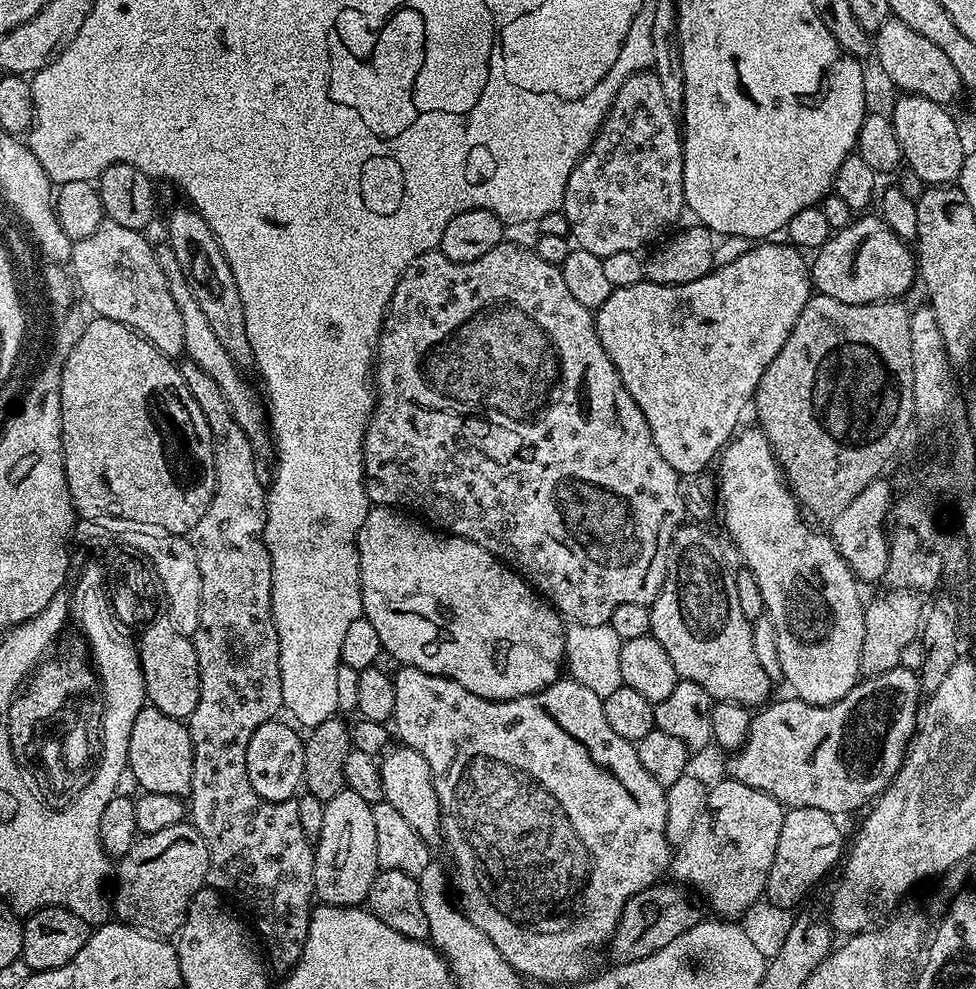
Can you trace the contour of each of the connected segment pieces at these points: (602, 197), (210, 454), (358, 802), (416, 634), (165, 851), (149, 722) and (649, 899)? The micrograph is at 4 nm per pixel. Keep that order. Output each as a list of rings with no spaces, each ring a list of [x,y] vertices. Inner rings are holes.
[[[652,70],[634,72],[620,84],[592,145],[576,163],[566,182],[562,210],[568,219],[571,239],[579,247],[590,250],[590,254],[598,254],[601,258],[623,252],[639,253],[640,248],[646,247],[651,240],[659,241],[659,236],[680,215],[685,215],[682,130],[677,113],[666,102],[665,92]]]
[[[101,316],[89,319],[82,330],[82,338],[78,338],[70,354],[63,357],[60,370],[60,425],[62,426],[62,458],[64,459],[64,477],[70,490],[72,507],[77,517],[93,522],[106,518],[129,520],[137,526],[147,526],[164,534],[182,536],[190,534],[202,514],[212,501],[216,489],[214,474],[214,446],[210,426],[206,426],[206,414],[198,410],[198,402],[194,402],[194,394],[186,390],[186,382],[182,378],[179,367],[169,357],[163,356],[145,336],[140,336],[132,328],[122,326],[122,322],[107,320]]]
[[[347,790],[334,794],[334,798],[330,798],[323,805],[322,815],[318,820],[318,828],[320,824],[320,837],[315,837],[314,840],[314,855],[316,861],[314,862],[314,874],[312,875],[312,890],[315,899],[320,904],[333,904],[334,906],[342,906],[343,908],[355,908],[363,905],[370,894],[370,886],[374,882],[377,872],[381,871],[380,863],[378,862],[378,842],[374,839],[374,814],[372,813],[372,805],[366,802],[366,798],[358,798],[358,794],[349,792]]]
[[[372,506],[368,509],[366,522],[356,539],[356,549],[360,559],[360,593],[364,603],[363,619],[368,620],[370,626],[374,626],[374,630],[378,630],[381,649],[387,655],[389,652],[397,660],[395,662],[397,665],[426,670],[426,674],[445,676],[454,682],[458,682],[458,686],[466,686],[466,690],[470,690],[470,694],[478,694],[487,700],[522,698],[535,692],[541,692],[544,688],[550,687],[561,679],[562,669],[565,667],[565,621],[560,613],[520,573],[508,567],[504,561],[487,552],[482,546],[478,546],[461,536],[445,534],[443,531],[437,530],[435,527],[429,526],[427,523],[395,508]]]
[[[191,822],[183,824],[175,824],[174,826],[166,826],[166,830],[158,830],[149,836],[141,835],[136,841],[136,845],[132,847],[125,856],[119,857],[118,863],[114,868],[114,880],[116,876],[116,900],[114,896],[114,916],[117,921],[132,925],[133,928],[139,928],[149,934],[155,934],[161,938],[172,938],[179,933],[180,928],[184,925],[184,921],[188,919],[188,907],[197,892],[205,887],[208,879],[208,851],[206,850],[206,842],[202,838],[202,834],[198,834],[198,830]]]
[[[144,707],[138,714],[138,718],[134,718],[134,730],[130,730],[128,772],[141,784],[139,787],[145,792],[187,797],[192,791],[192,779],[194,778],[194,746],[190,742],[187,723],[175,720],[170,714],[162,714],[162,710],[157,708]]]
[[[672,882],[653,885],[630,897],[619,918],[615,934],[608,944],[608,951],[615,963],[640,961],[660,950],[669,942],[674,942],[678,935],[692,929],[702,918],[702,913],[685,887]]]

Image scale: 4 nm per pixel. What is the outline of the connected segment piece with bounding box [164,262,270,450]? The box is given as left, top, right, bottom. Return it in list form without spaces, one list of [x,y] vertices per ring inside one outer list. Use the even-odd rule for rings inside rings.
[[[174,262],[165,263],[164,273],[166,274],[166,286],[170,286],[170,298],[174,298],[174,306],[178,306],[178,314],[182,316],[182,338],[187,359],[193,360],[199,368],[210,374],[210,378],[214,378],[214,382],[218,382],[218,390],[222,390],[238,426],[242,426],[253,448],[263,450],[264,447],[269,447],[270,424],[266,419],[265,405],[261,401],[260,404],[256,401],[251,386],[243,380],[245,377],[241,370],[236,368],[234,362],[230,360],[230,355],[226,354],[226,350],[219,345],[219,339],[214,336],[210,323],[206,322],[205,315],[202,314],[202,310],[198,308],[198,304],[192,297],[191,288],[182,272],[182,266]]]

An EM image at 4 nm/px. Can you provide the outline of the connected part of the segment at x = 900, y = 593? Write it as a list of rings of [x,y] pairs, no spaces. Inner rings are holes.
[[[903,589],[888,590],[865,605],[864,630],[859,670],[863,679],[888,673],[899,667],[902,651],[917,639],[924,617],[924,605],[915,593]]]

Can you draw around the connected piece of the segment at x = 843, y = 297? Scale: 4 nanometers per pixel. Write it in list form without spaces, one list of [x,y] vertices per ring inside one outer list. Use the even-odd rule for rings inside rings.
[[[864,214],[837,231],[810,260],[813,289],[847,304],[877,304],[883,300],[899,301],[918,280],[918,265],[911,247],[886,226],[879,215]]]

